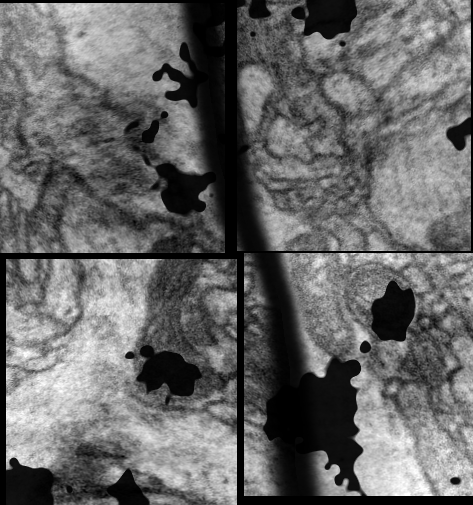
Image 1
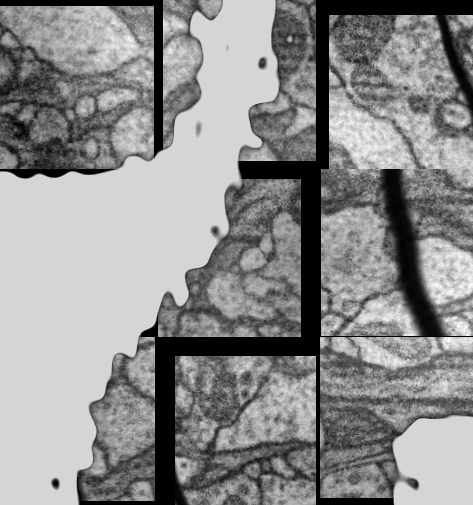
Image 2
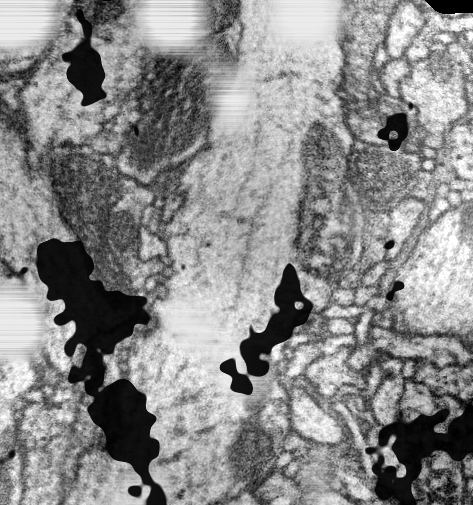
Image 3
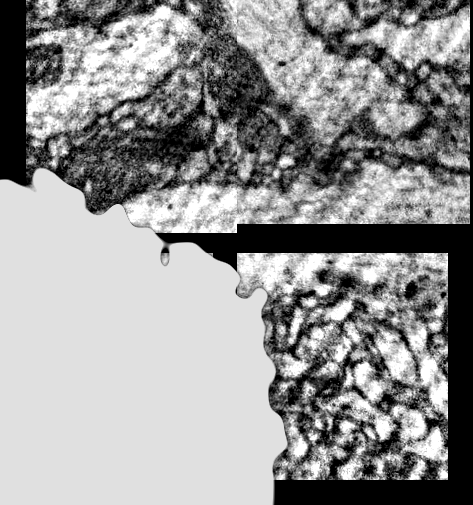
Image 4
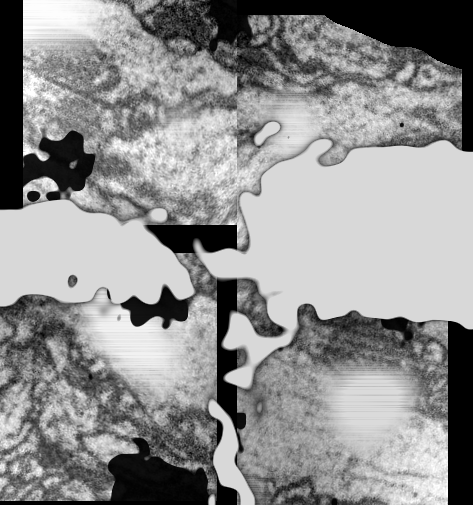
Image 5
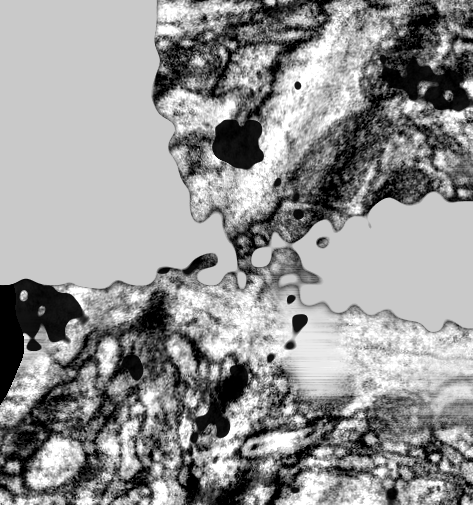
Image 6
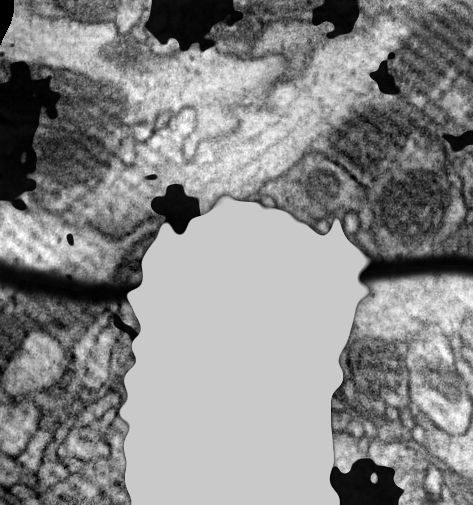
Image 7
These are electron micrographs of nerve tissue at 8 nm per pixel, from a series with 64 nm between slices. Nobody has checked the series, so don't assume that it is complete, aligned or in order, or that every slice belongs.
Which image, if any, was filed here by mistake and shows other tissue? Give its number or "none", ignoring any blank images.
2

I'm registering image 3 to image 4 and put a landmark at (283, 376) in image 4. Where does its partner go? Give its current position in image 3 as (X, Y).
(373, 333)

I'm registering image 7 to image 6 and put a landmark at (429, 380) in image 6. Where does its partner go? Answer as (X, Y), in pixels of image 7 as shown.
(407, 331)

